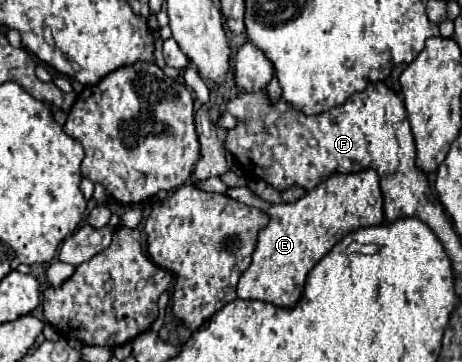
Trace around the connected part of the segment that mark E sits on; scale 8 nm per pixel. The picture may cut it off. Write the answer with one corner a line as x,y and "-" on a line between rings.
364,169
358,173
334,173
294,203
266,203
248,187
228,189
228,195
244,205
268,213
270,221
260,231
250,267
238,281
240,299
258,299
276,307
292,307
302,295
310,269
350,231
384,223
382,193
378,173

